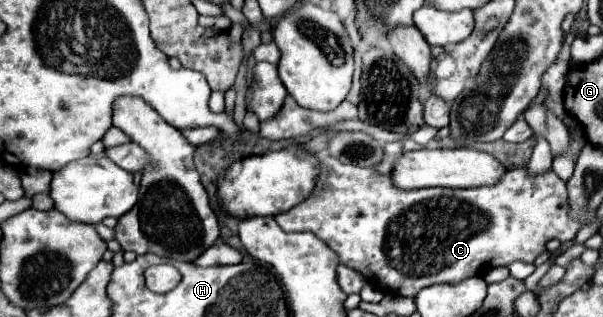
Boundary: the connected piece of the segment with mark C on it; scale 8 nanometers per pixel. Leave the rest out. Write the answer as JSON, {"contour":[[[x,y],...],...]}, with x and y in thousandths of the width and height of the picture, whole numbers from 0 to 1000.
{"contour":[[[537,489],[531,495],[531,552],[527,552],[527,577],[521,609],[514,615],[511,634],[501,634],[498,647],[484,653],[481,666],[458,678],[461,710],[471,729],[514,729],[521,741],[527,741],[534,760],[541,760],[541,773],[547,773],[547,785],[554,785],[564,811],[564,830],[597,855],[600,868],[607,868],[607,880],[617,899],[637,905],[657,931],[670,931],[670,937],[690,937],[697,912],[713,905],[713,899],[730,899],[730,893],[763,893],[776,874],[796,874],[803,861],[809,861],[816,842],[829,842],[829,836],[846,836],[849,823],[872,823],[882,830],[902,785],[905,767],[912,754],[925,754],[932,767],[949,760],[959,735],[959,722],[965,716],[965,697],[952,697],[942,678],[942,609],[939,609],[939,577],[919,546],[902,546],[899,558],[872,558],[872,533],[842,533],[833,565],[823,584],[803,584],[803,590],[786,590],[786,596],[733,596],[733,590],[716,590],[716,596],[693,596],[693,603],[663,603],[653,596],[650,571],[643,552],[630,552],[624,533],[607,533],[607,527],[594,527],[594,521],[570,521],[561,502]]]}

